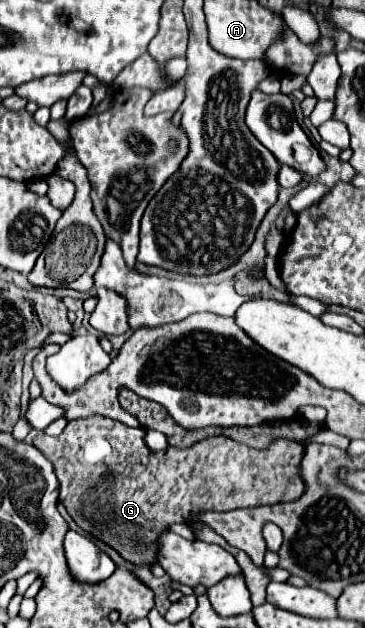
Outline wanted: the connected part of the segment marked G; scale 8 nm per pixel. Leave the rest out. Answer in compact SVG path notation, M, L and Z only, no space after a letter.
M91 415L87 419L69 421L59 437L37 435L33 445L53 463L61 483L59 499L73 521L91 537L113 547L125 561L141 567L157 563L159 537L169 531L173 523L187 523L187 519L207 511L231 511L239 507L297 501L307 487L299 473L305 447L287 439L279 439L269 449L257 451L237 443L235 439L219 435L203 439L187 449L167 447L161 453L151 453L143 441L141 427L127 427L109 417Z

